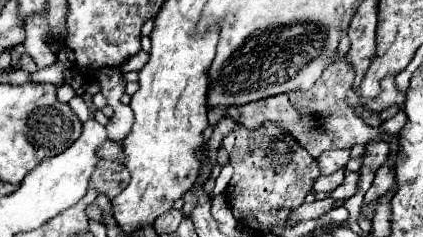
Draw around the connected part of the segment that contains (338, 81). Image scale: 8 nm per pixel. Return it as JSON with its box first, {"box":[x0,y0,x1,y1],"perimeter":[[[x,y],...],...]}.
{"box":[225,55,407,159],"perimeter":[[[333,55],[333,63],[329,63],[329,69],[325,69],[325,75],[317,79],[317,83],[309,91],[293,91],[293,95],[273,95],[267,99],[259,99],[241,107],[229,107],[225,111],[225,117],[233,119],[237,125],[255,131],[265,125],[265,121],[275,123],[277,127],[283,127],[283,131],[289,131],[293,139],[313,157],[319,159],[323,151],[331,149],[351,149],[353,145],[367,145],[381,132],[398,134],[407,122],[405,112],[401,109],[397,115],[388,119],[381,127],[374,128],[365,125],[347,103],[347,93],[353,85],[355,71],[351,63],[347,61],[347,55]]]}

